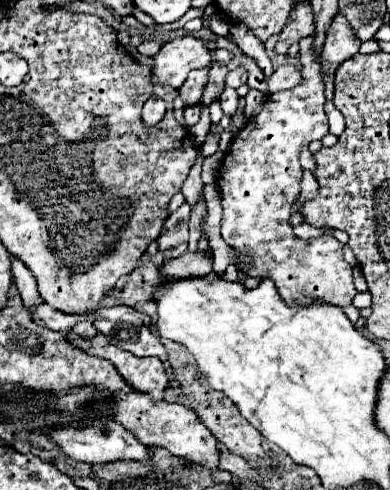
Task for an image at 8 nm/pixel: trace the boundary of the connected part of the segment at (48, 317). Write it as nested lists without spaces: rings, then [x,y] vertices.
[[[42,303],[34,315],[34,323],[38,325],[44,325],[52,331],[60,331],[60,333],[68,333],[78,321],[82,321],[84,317],[76,317],[76,315],[66,315],[66,313],[60,313],[58,309],[52,309],[48,307],[46,303]]]

